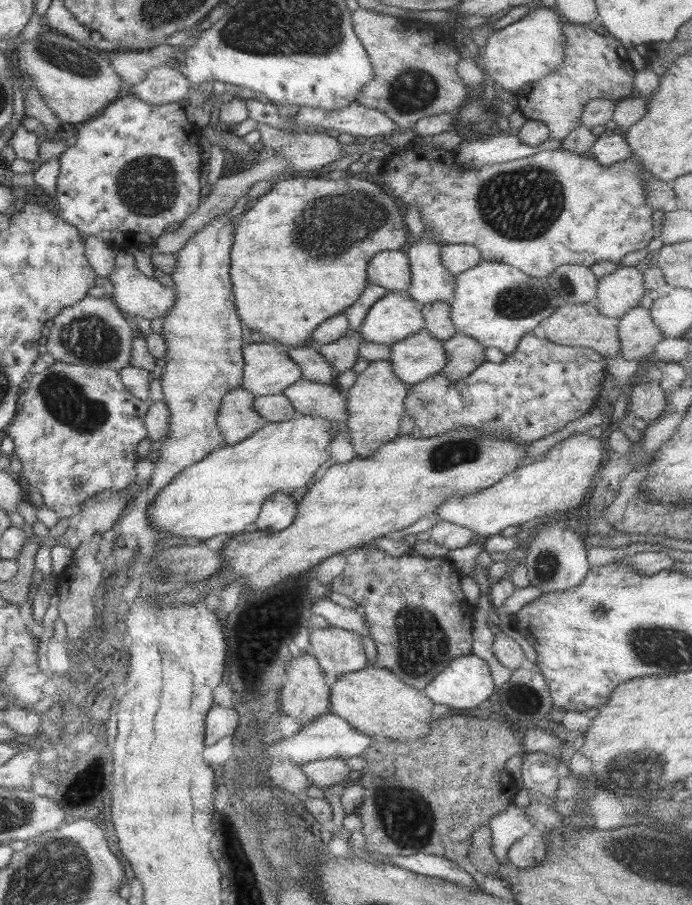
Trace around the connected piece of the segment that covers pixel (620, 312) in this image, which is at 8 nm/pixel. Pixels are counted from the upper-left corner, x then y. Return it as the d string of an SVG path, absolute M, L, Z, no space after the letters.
M619 265L612 273L598 279L596 288L596 304L598 312L608 318L620 319L631 309L637 308L640 301L648 291L644 288L644 278L642 273L633 266Z

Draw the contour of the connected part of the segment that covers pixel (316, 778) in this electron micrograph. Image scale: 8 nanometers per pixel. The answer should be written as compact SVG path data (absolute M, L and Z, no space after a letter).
M328 758L304 764L302 771L312 781L312 785L324 789L338 784L345 785L352 769L346 765L346 760Z

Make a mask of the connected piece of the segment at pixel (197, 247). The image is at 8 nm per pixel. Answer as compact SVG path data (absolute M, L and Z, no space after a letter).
M228 212L219 214L198 232L194 232L185 245L175 252L177 265L170 275L174 282L174 305L164 315L164 327L160 336L166 344L166 368L162 378L162 388L166 399L166 408L170 412L169 435L164 438L160 447L159 461L148 480L148 496L155 497L174 476L179 475L186 467L200 462L207 454L223 446L226 442L219 431L217 417L223 396L233 388L243 384L244 357L242 356L243 339L240 318L236 314L232 282L230 282L230 251L234 240L235 229Z

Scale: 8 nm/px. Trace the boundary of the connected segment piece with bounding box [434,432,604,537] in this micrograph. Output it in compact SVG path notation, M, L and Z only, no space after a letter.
M588 432L572 435L551 446L543 458L532 464L516 467L496 484L480 492L451 496L435 510L440 521L448 521L473 530L476 536L498 535L508 526L517 526L528 520L564 513L586 501L596 482L596 471L602 462L604 442Z

